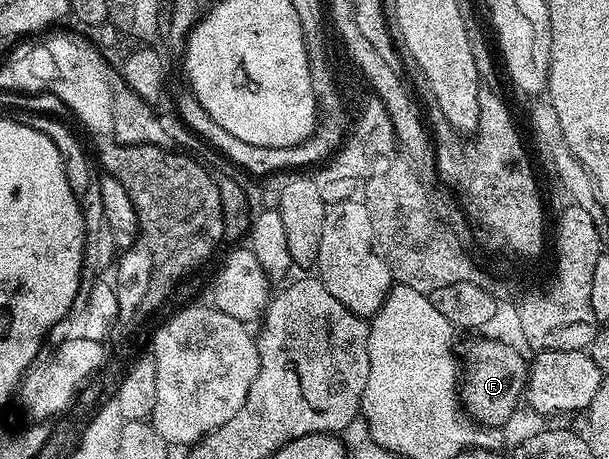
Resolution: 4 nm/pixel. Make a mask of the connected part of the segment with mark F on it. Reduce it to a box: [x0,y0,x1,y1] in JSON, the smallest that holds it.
[461,340,527,426]

